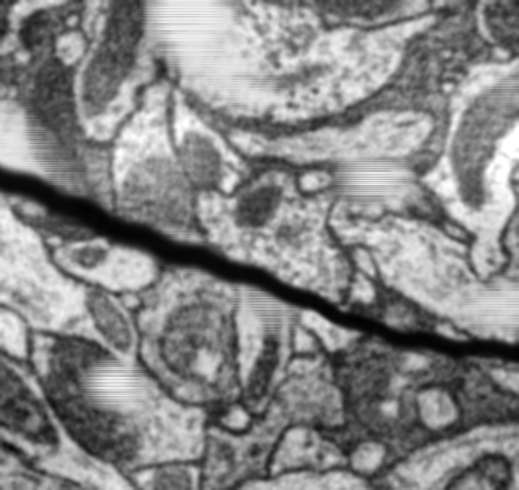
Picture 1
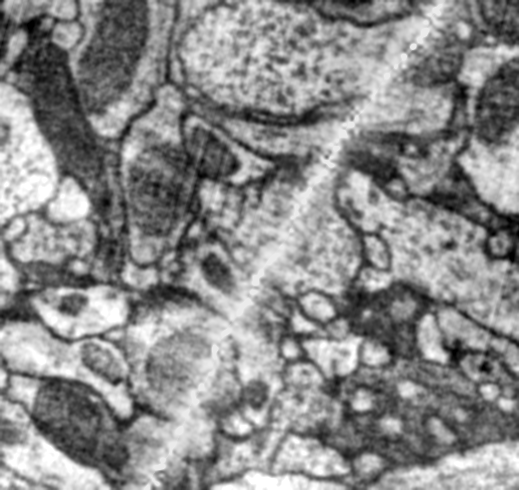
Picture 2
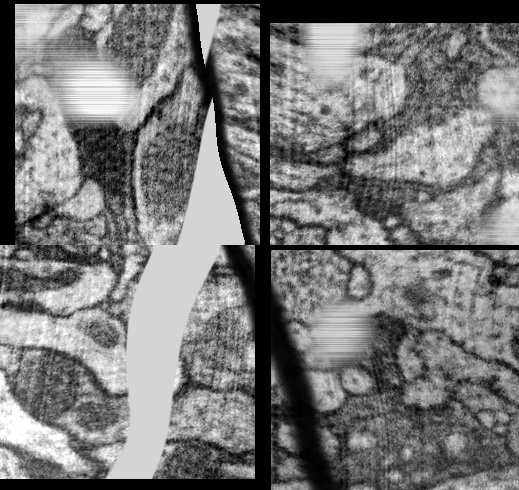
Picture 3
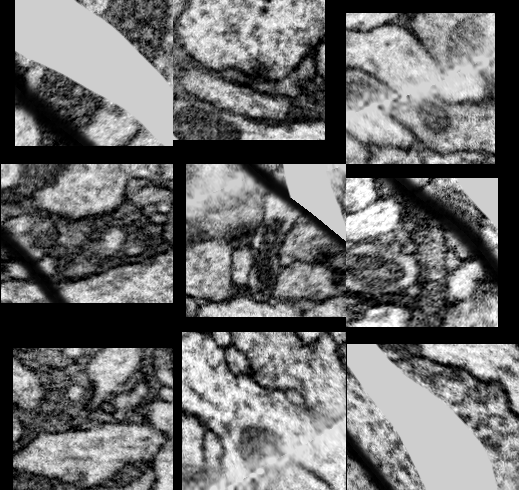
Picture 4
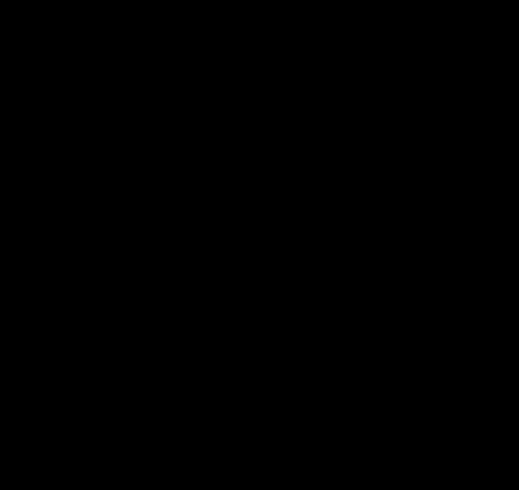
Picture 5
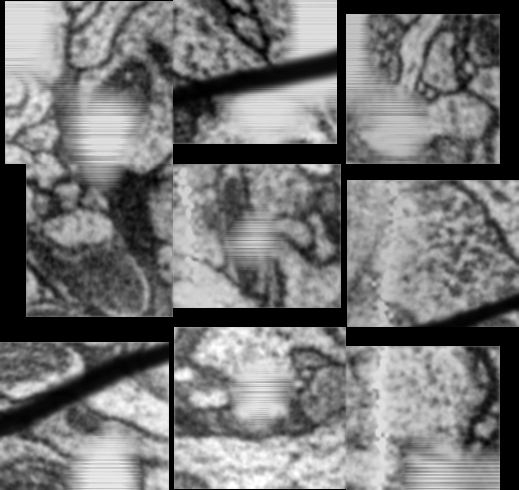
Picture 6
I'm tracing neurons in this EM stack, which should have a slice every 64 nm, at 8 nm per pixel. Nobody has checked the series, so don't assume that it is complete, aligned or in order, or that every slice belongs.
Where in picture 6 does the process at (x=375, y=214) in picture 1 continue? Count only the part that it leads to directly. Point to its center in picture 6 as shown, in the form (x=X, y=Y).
(x=249, y=28)

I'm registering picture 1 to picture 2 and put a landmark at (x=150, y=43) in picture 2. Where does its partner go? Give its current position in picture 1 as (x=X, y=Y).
(x=150, y=45)

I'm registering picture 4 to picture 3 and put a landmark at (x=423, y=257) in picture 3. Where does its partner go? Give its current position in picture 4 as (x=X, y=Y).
(x=255, y=403)

